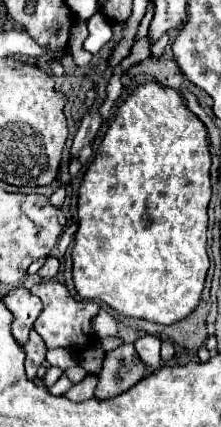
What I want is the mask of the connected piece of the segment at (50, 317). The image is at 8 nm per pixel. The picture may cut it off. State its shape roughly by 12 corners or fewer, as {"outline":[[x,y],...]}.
{"outline":[[59,282],[35,284],[43,302],[35,330],[47,348],[95,342],[97,302],[79,302]]}

